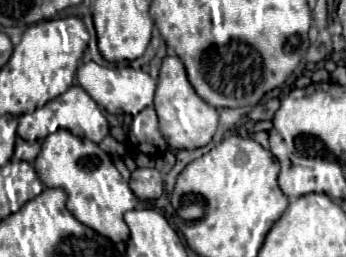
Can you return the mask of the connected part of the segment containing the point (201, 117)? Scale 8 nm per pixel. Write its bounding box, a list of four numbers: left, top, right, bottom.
[154,56,218,150]

